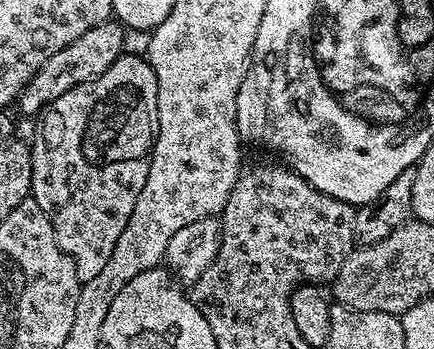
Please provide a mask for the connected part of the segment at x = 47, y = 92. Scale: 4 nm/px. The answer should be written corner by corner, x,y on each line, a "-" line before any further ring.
118,21
93,25
93,29
81,33
77,41
69,41
65,49
53,53
53,57
49,57
49,61
45,61
45,65
41,65
37,73
33,73
29,85
21,89
17,100
20,113
31,115
30,117
38,116
39,112
44,111
50,103
57,101
61,93
69,93
69,89
85,81
93,81
93,77
101,77
101,73
105,73
105,69
109,69
109,65
113,65
113,61
117,61
120,55
124,54
123,34
125,34
125,28

